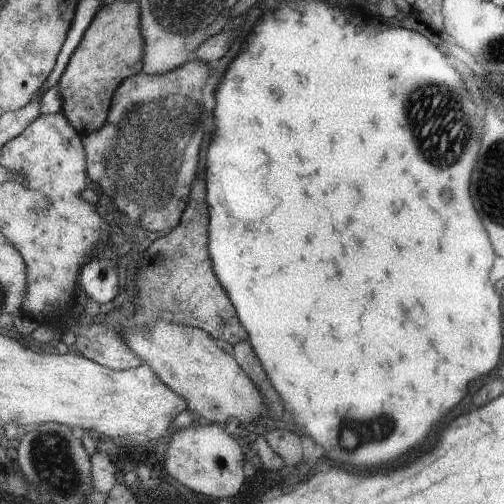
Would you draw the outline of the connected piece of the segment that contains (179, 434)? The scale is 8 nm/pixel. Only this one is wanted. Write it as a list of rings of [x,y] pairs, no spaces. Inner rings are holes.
[[[191,424],[166,436],[168,441],[166,468],[184,486],[210,498],[236,498],[246,482],[244,452],[238,442],[224,432],[220,424]]]

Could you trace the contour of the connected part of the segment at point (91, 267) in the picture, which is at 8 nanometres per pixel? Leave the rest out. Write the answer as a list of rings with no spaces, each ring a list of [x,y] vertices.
[[[94,257],[84,265],[80,280],[81,290],[105,309],[119,292],[119,274],[110,260],[98,260]]]

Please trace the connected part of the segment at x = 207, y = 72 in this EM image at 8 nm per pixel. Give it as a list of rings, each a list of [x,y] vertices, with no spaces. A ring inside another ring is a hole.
[[[186,61],[182,66],[172,69],[159,75],[145,75],[144,73],[136,73],[128,77],[122,82],[118,89],[115,90],[114,98],[112,99],[111,110],[107,114],[106,124],[102,128],[94,132],[84,135],[83,143],[87,150],[87,171],[88,178],[92,182],[96,182],[103,190],[98,203],[103,205],[107,210],[108,223],[113,222],[114,208],[116,210],[131,215],[133,222],[144,230],[160,232],[161,230],[172,230],[180,224],[183,213],[186,212],[187,202],[191,198],[192,185],[195,185],[198,175],[205,174],[206,152],[208,151],[211,135],[210,130],[214,128],[214,114],[208,113],[208,106],[204,106],[204,94],[208,94],[208,78],[212,78],[212,66],[207,66],[208,63],[202,61]]]

